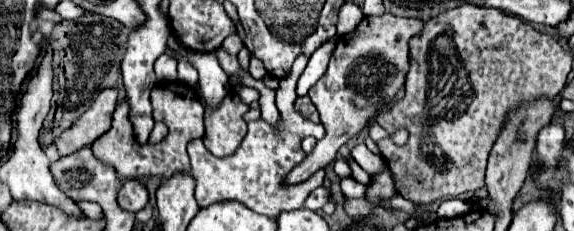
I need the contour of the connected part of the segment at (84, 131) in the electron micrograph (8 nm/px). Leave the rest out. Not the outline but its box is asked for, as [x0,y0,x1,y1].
[55,88,119,156]

